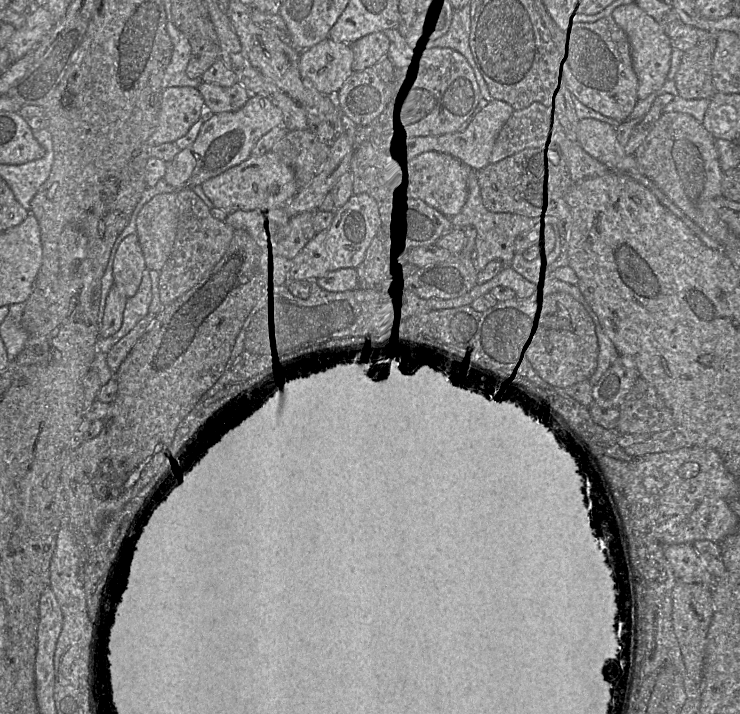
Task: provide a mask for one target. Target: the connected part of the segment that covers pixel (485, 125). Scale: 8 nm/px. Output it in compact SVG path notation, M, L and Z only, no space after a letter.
M497 99L489 100L487 105L482 107L475 114L465 130L439 137L426 137L421 141L414 143L411 151L404 159L402 159L404 160L405 168L407 171L413 172L439 154L451 155L462 161L473 170L480 170L484 168L490 162L493 145L499 131L512 115L513 111L513 107L504 101Z

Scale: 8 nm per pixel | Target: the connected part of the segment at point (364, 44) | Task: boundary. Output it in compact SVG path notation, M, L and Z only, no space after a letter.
M374 32L355 41L351 47L354 54L353 69L363 71L388 56L390 40L384 32Z

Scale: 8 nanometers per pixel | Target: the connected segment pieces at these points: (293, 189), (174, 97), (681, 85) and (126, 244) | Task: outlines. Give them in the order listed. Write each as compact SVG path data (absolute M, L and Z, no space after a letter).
M273 151L261 156L251 155L242 163L204 181L201 187L213 205L227 214L236 210L285 208L300 190L294 169Z
M174 86L162 90L158 126L149 137L150 145L175 142L184 136L206 110L202 95L191 86Z
M699 30L697 44L692 49L684 52L674 79L678 93L682 98L686 100L712 99L718 92L712 77L712 61L717 39L718 33Z
M136 233L126 236L119 244L113 261L114 284L121 288L126 296L132 297L137 292L146 268L143 251Z

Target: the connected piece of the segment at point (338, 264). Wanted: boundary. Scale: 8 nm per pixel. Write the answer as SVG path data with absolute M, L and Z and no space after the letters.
M367 193L354 194L345 205L337 208L330 227L318 232L295 257L292 280L317 280L341 268L356 269L365 259L367 249L381 231L383 223L382 208L378 201Z

